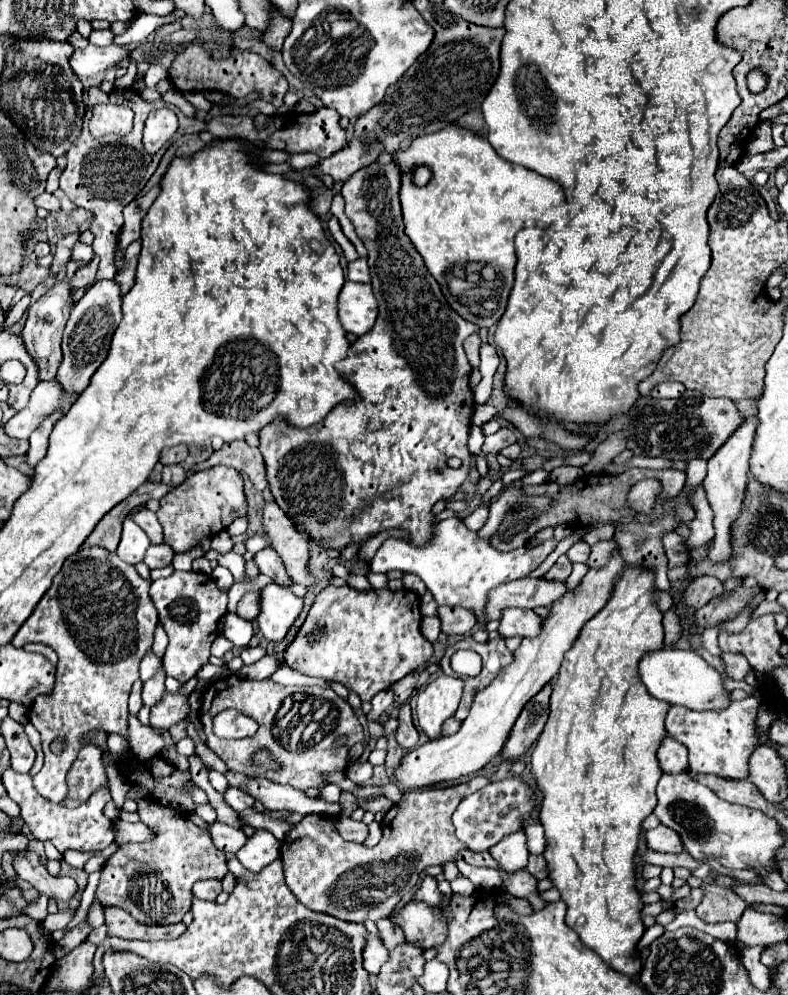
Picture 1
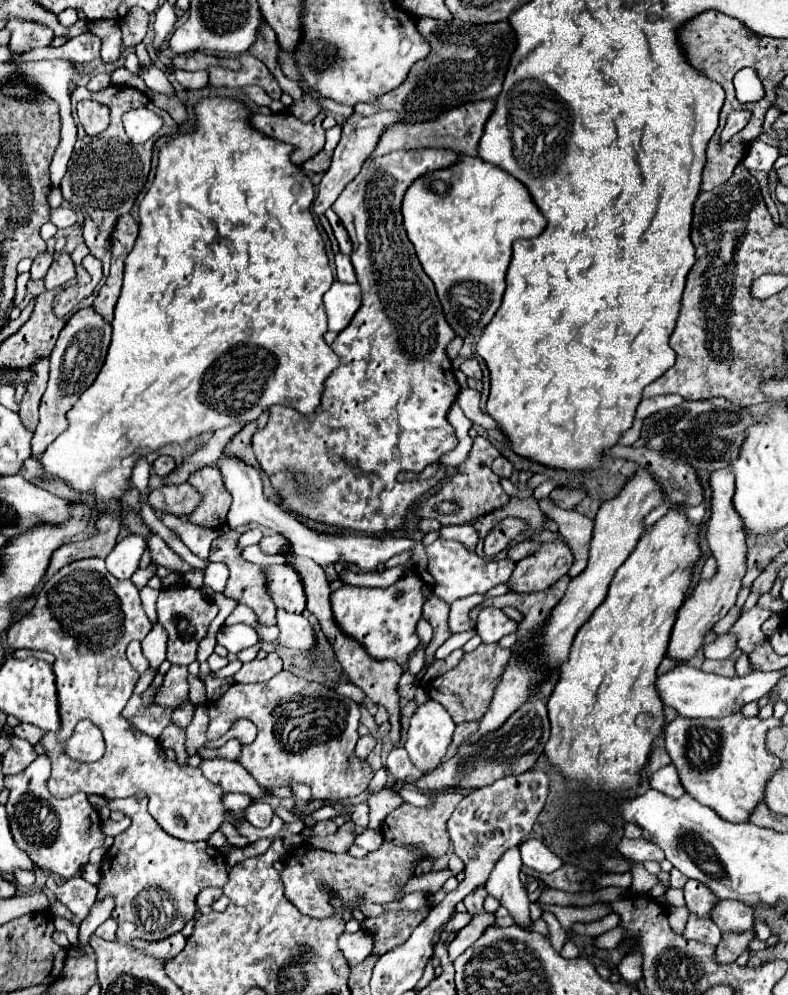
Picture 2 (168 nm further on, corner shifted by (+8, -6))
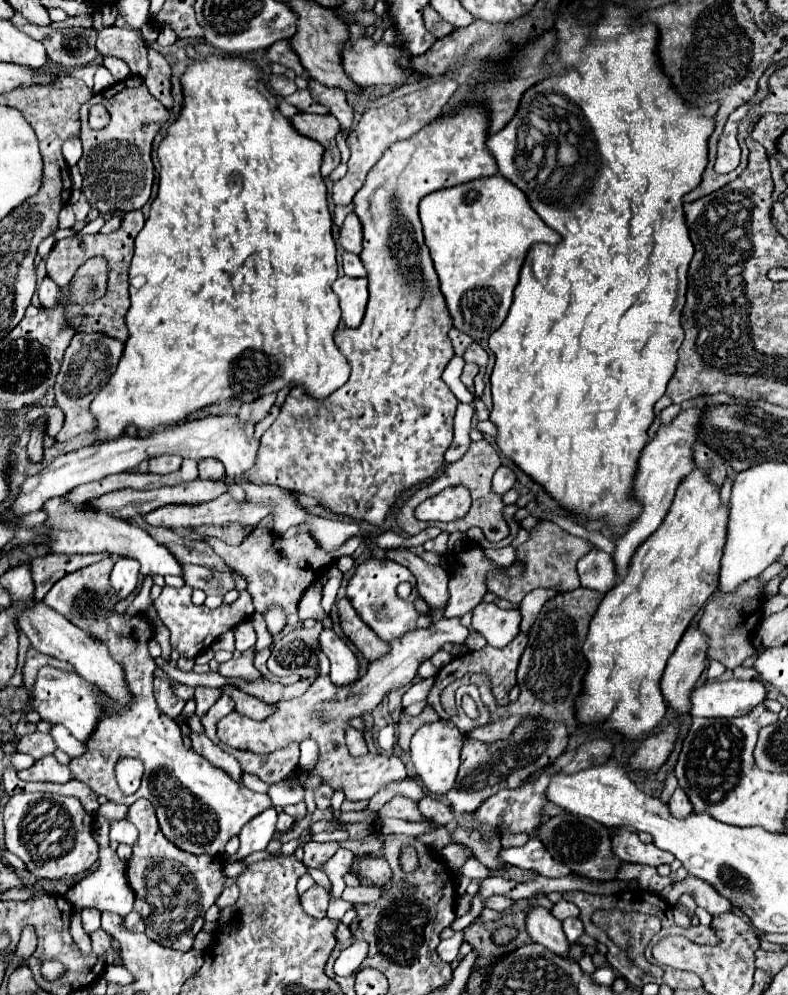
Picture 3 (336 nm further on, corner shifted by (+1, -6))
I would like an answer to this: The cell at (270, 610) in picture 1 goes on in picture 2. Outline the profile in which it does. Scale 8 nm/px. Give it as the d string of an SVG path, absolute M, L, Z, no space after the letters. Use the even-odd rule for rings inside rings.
M277 609L277 627L279 627L279 647L287 649L313 649L315 645L315 633L311 629L311 623L299 613L287 613L283 609Z

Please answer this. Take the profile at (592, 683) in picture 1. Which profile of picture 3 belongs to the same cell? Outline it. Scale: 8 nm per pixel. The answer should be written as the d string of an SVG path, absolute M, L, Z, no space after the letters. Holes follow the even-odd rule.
M694 469L686 479L682 479L662 527L658 527L658 531L638 547L630 559L626 577L604 595L596 615L590 621L590 631L582 647L590 667L584 677L582 697L578 699L580 721L604 721L602 727L620 731L630 739L652 731L662 721L666 701L660 691L660 679L668 657L674 653L684 631L720 585L718 571L722 547L726 543L728 513L730 507L728 503L722 503L720 487L710 483L706 471Z

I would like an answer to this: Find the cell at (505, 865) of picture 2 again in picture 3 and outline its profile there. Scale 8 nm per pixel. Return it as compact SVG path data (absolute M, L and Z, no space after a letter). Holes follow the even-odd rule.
M530 909L526 917L526 929L534 943L544 945L554 955L570 957L570 941L562 931L562 923L548 909Z

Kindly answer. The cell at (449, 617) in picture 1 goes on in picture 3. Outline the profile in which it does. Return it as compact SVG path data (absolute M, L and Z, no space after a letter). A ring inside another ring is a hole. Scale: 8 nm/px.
M404 547L386 549L386 559L404 565L412 571L418 581L418 593L430 607L444 609L448 599L448 573L438 565L424 563L418 555L410 553Z

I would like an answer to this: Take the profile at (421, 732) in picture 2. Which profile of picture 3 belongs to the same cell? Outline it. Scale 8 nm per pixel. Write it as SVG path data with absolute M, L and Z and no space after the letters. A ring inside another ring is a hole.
M436 721L430 725L424 725L418 729L418 735L412 737L410 753L412 753L412 763L416 769L416 775L422 779L424 787L434 793L434 795L444 795L454 787L458 767L460 767L460 749L464 745L464 735L456 729L454 723L450 721Z

